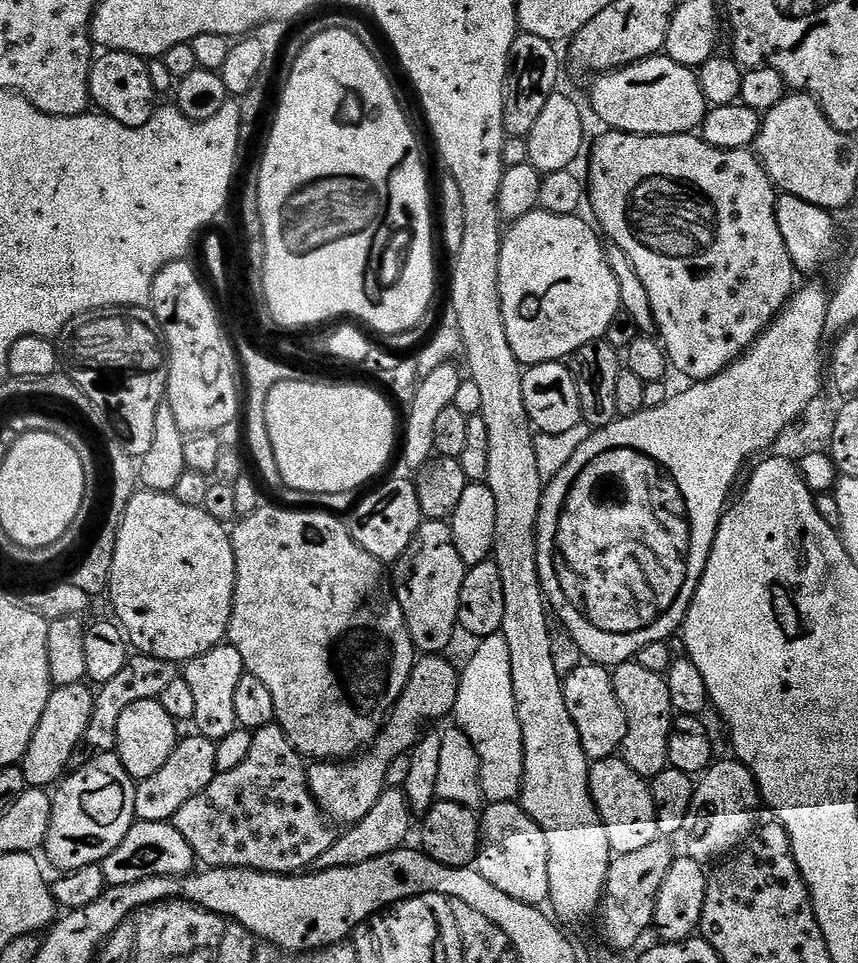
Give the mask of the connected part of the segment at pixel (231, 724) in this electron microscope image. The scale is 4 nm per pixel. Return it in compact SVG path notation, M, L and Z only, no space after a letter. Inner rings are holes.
M230 642L218 644L206 654L183 665L182 678L194 693L194 727L199 735L223 742L232 731L237 731L234 696L238 694L238 682L242 682L245 674L244 655Z

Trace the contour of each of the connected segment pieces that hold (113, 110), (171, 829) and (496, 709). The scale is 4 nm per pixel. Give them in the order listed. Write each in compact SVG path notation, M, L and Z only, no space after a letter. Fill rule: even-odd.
M108 50L100 55L95 57L88 76L88 90L95 106L97 104L101 113L111 116L126 128L146 126L158 107L156 84L152 81L151 70L148 69L149 61L129 52Z
M139 821L132 825L130 834L104 859L104 879L109 885L133 884L146 880L149 876L187 876L197 867L198 861L190 842L182 838L182 834L172 822Z
M500 634L483 637L477 644L476 653L460 672L454 724L477 752L483 799L488 804L515 801L524 783L524 738L514 696L510 646Z

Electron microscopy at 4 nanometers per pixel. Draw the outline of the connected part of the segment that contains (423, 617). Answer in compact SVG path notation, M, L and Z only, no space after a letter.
M440 520L423 523L394 571L401 580L396 598L406 609L413 645L424 654L443 653L452 635L458 632L461 588L467 572L452 540L451 527Z

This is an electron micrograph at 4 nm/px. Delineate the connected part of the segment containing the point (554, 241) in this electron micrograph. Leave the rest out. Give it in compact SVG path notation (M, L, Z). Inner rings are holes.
M535 210L517 219L513 228L503 233L498 262L500 305L510 350L514 350L514 358L521 366L563 361L580 347L607 337L616 320L620 293L606 259L606 248L600 245L597 229L580 219L579 215L563 216Z

